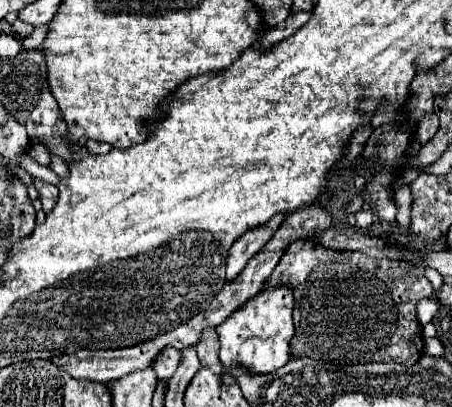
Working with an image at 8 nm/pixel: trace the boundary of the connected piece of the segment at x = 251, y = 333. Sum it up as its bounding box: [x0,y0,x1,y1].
[219,287,293,375]

